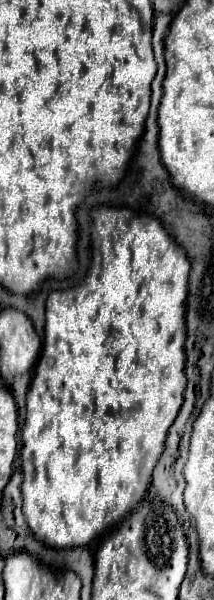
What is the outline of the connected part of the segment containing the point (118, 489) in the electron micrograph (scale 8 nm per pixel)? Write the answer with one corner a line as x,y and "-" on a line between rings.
99,206
93,208
91,214
91,264
85,274
85,280
68,288
67,290
55,290
47,296
45,304
45,340
43,350
39,356
39,362
33,372
33,380
27,392
27,418
21,432
21,468
23,468
23,514
25,520
35,534
37,540
47,542
53,548
73,548
73,546
85,546
99,538
105,530
119,524
129,510
135,508
135,504
147,494
151,484
151,472
163,452
163,444
167,438
167,430
173,424
181,404
183,404
183,392
185,392
185,342
175,342
179,332
185,330
185,300
187,300
187,280
189,280
189,262
183,254
183,248
167,234
167,228
159,220
141,218
137,212
129,208
111,208
111,206

